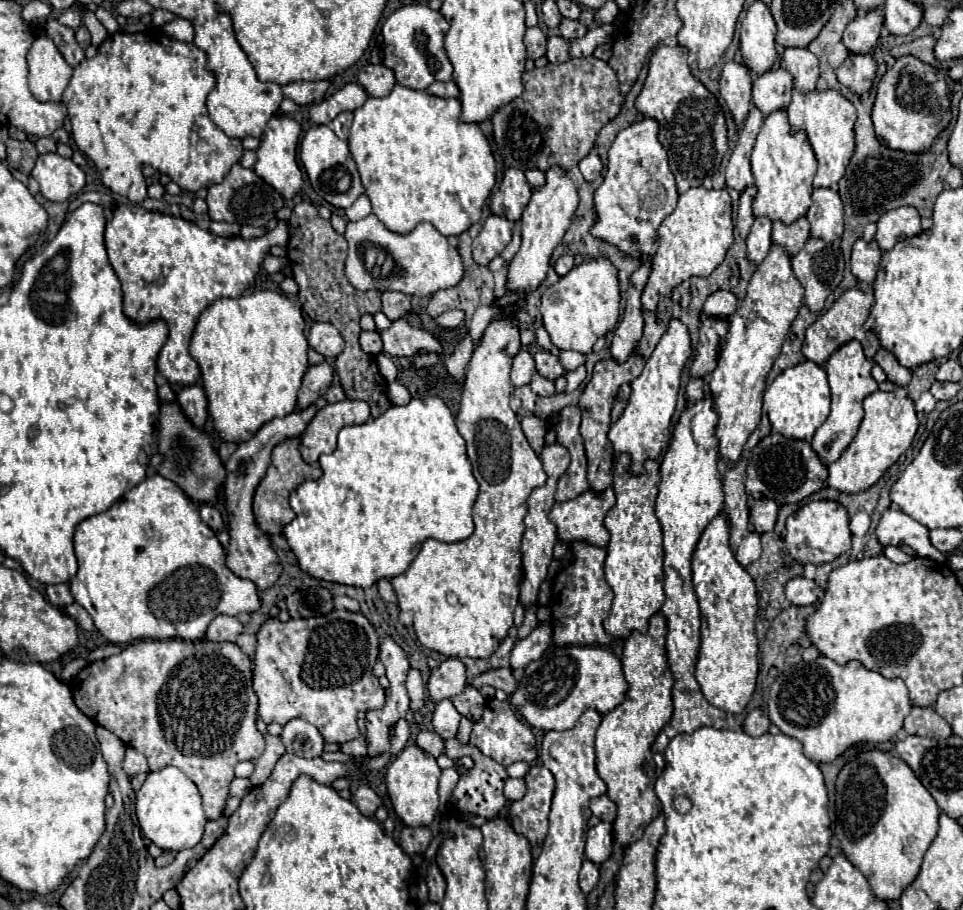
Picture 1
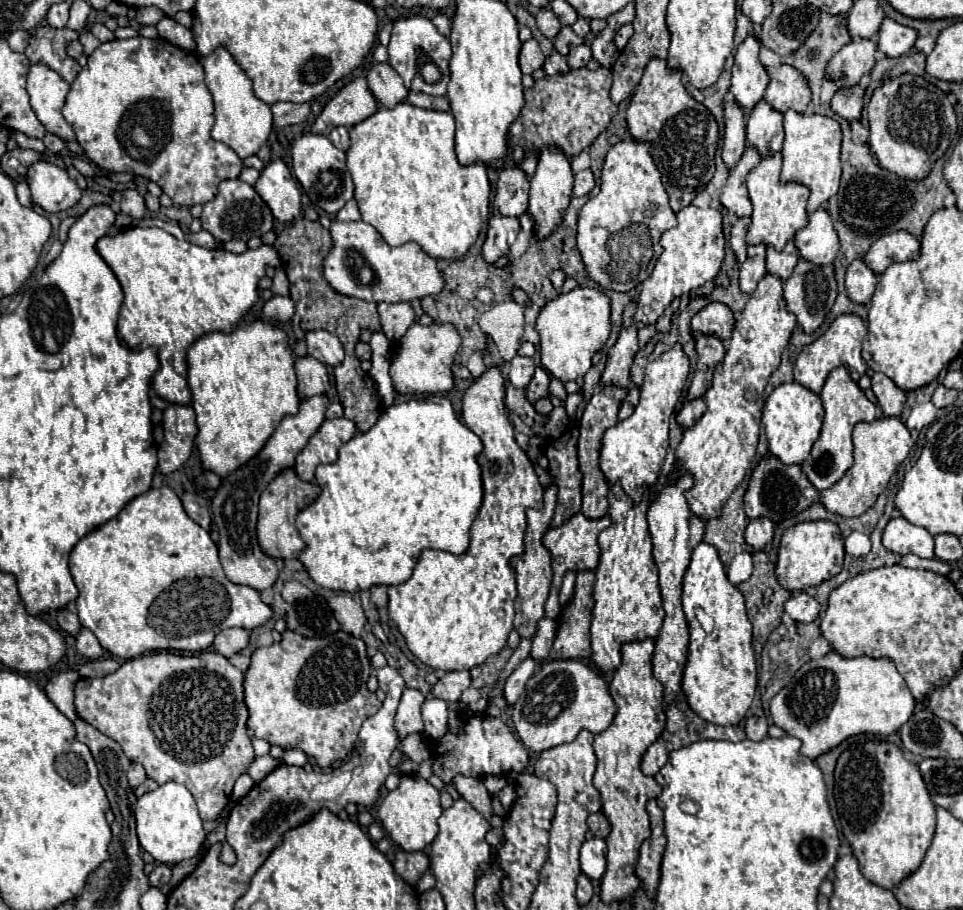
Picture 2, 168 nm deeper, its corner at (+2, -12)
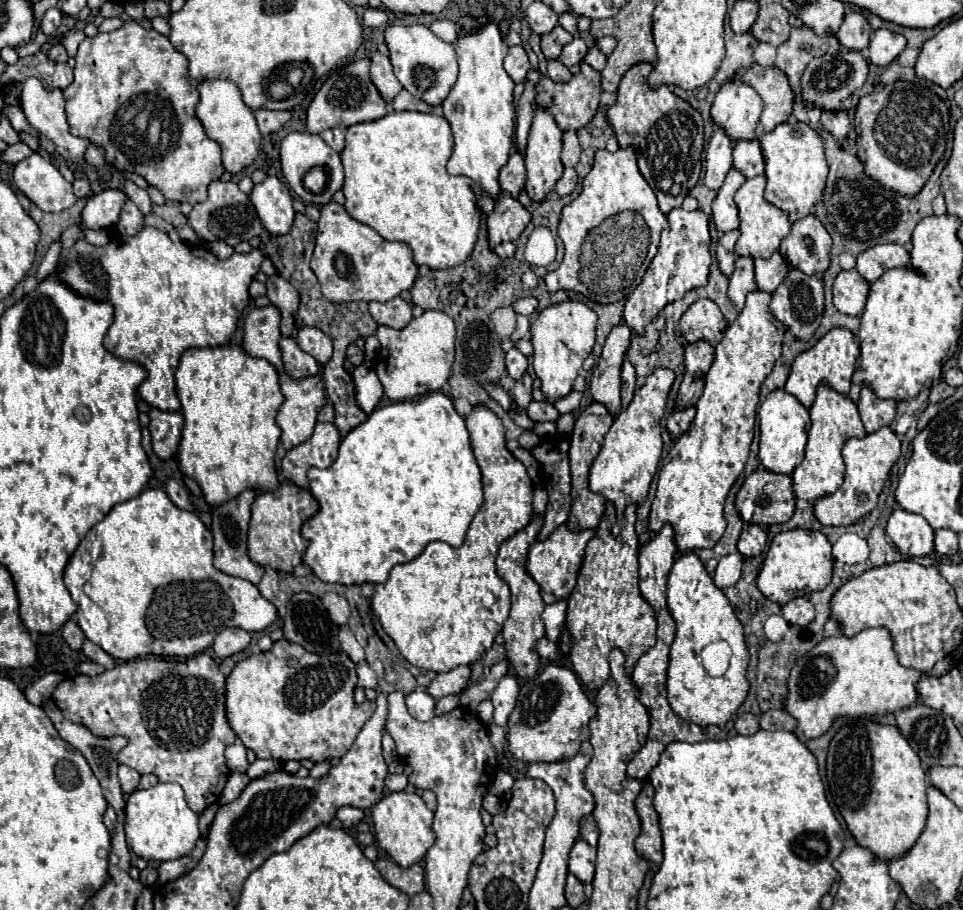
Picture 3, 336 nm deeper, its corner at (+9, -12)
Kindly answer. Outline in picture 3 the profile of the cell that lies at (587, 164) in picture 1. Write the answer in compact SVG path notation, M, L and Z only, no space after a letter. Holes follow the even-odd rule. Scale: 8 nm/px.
M565 168L563 176L561 176L561 178L557 180L557 184L555 184L555 192L557 192L559 196L567 196L567 194L573 192L575 184L577 184L577 174L575 174L575 170L573 170L573 168Z

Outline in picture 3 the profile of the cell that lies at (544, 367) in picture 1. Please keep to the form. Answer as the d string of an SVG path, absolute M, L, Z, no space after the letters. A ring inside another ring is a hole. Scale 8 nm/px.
M523 374L517 382L515 382L515 388L513 388L513 400L519 408L527 408L529 402L531 402L531 376L529 374Z

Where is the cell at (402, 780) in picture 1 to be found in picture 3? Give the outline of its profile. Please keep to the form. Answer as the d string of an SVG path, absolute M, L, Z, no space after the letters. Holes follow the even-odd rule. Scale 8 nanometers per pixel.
M393 792L393 794L383 796L371 808L371 818L373 818L373 828L375 828L379 848L385 850L387 856L401 868L419 864L425 858L427 850L435 844L435 832L431 830L433 812L425 806L421 796L417 796L415 792L411 792L411 794Z

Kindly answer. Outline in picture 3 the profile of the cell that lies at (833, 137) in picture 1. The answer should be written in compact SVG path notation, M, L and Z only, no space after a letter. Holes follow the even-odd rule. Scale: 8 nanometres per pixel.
M783 122L773 132L761 134L759 142L765 158L765 178L767 178L765 200L777 206L779 210L787 212L791 222L809 216L815 202L819 202L819 198L823 196L829 172L823 154L823 140L815 134L815 130L811 130L803 122L793 122L793 124Z

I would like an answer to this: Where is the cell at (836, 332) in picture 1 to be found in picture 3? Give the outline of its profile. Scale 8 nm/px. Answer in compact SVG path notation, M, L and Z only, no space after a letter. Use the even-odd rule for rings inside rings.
M833 328L813 348L809 348L807 352L803 352L795 358L787 384L785 384L785 392L795 396L805 408L809 408L813 404L815 390L819 384L827 384L833 390L837 390L839 394L849 394L851 374L855 370L857 358L859 358L859 344L857 344L855 336L845 328Z

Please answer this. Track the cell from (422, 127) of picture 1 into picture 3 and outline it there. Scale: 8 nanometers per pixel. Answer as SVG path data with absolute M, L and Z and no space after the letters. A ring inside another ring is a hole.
M389 112L385 118L375 120L375 122L363 122L363 124L353 124L347 128L347 144L341 152L341 160L343 160L343 168L345 168L345 186L343 186L343 194L345 194L345 210L349 212L349 216L353 216L355 220L371 226L373 230L377 230L385 240L399 240L411 246L413 250L413 260L417 266L429 266L433 270L441 270L441 268L451 268L457 266L461 262L465 262L475 246L477 240L477 230L479 230L479 222L481 222L481 214L477 208L477 200L481 196L481 190L475 190L475 182L467 176L451 176L445 170L445 164L449 160L453 152L453 134L451 134L451 126L443 116L437 114L423 114L423 112Z

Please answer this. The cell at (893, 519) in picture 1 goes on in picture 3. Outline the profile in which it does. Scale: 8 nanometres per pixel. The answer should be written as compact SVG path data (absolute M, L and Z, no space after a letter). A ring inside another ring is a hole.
M897 508L887 520L887 536L893 544L907 556L931 556L933 548L933 534L935 530L929 522L913 512Z

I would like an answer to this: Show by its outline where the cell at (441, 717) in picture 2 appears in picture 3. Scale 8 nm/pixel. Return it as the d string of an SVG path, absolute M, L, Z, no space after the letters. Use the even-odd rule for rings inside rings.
M413 690L411 694L407 694L405 704L409 714L421 722L431 720L435 716L435 700L423 690Z

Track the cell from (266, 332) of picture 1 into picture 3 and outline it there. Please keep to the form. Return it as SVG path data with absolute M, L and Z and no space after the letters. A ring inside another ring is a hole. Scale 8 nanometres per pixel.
M239 346L193 348L183 352L179 360L175 370L175 388L185 418L177 464L185 476L193 478L201 486L203 498L209 506L219 506L219 502L227 502L227 498L235 498L235 494L241 494L243 490L271 492L281 486L275 470L275 450L281 430L275 416L285 398L279 390L277 370L267 360L251 358Z

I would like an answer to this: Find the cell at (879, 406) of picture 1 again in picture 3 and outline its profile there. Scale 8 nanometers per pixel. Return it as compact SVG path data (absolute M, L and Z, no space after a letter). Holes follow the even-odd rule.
M885 426L873 434L867 434L865 438L851 438L843 446L843 460L847 466L845 482L839 486L839 490L831 496L823 496L815 502L813 514L823 526L849 526L855 524L859 518L867 516L879 500L879 494L885 486L885 480L891 472L891 466L897 462L901 454L901 442L897 434Z

